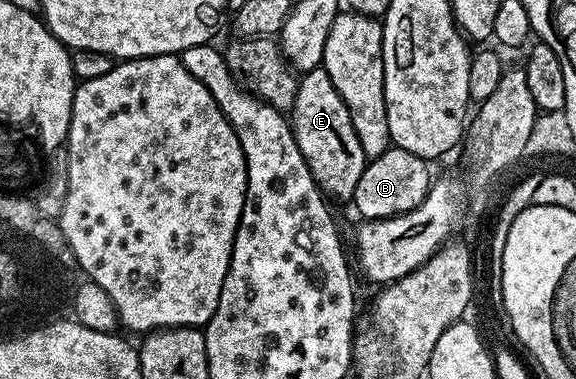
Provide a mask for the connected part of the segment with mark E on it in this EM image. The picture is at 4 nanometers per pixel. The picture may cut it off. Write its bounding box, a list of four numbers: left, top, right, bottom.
[290,68,366,202]

